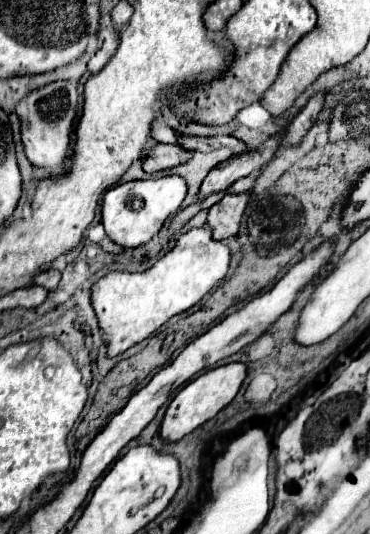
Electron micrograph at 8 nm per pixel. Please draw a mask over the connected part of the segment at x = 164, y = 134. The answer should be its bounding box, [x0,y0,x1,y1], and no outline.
[150,119,178,143]

